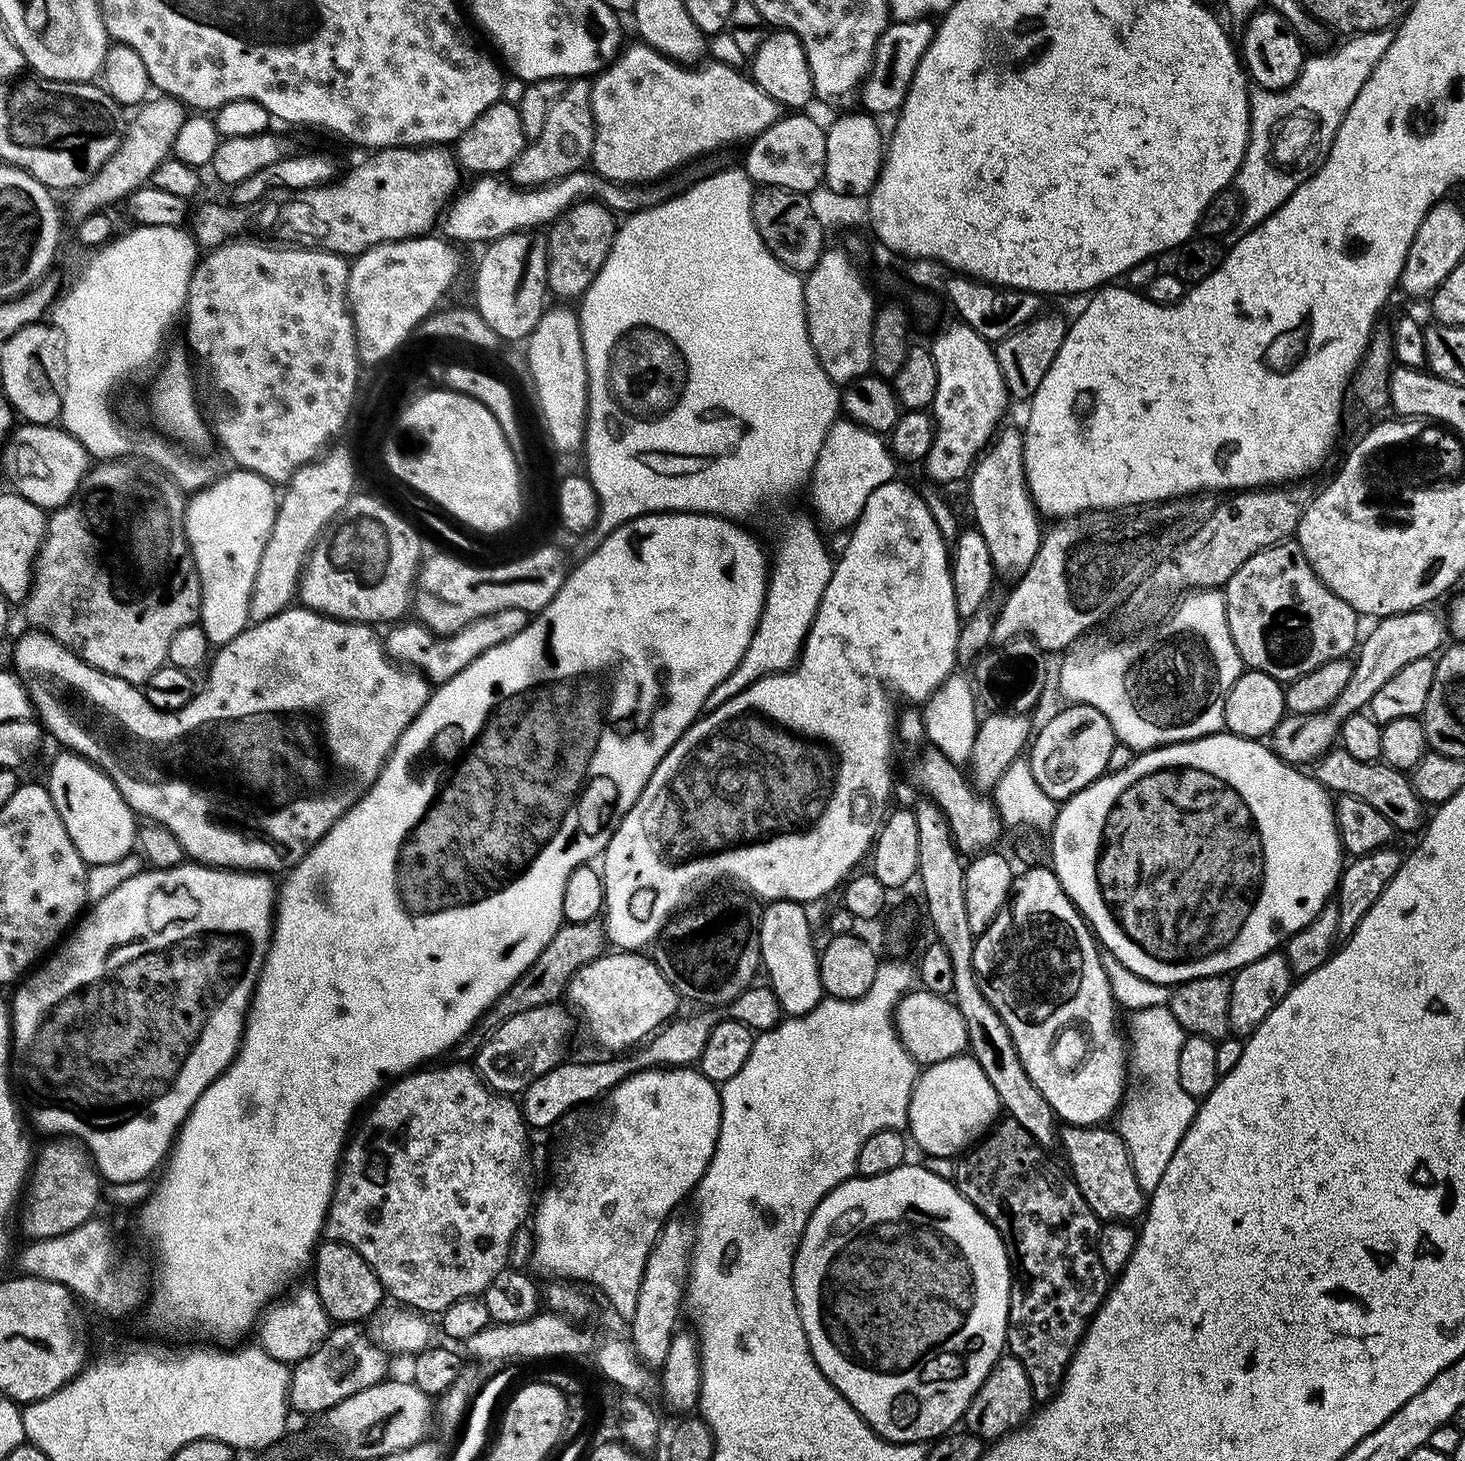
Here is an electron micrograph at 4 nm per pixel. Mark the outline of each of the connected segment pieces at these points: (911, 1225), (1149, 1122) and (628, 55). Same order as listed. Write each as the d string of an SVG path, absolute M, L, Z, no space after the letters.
M905 1162L901 1168L895 1168L886 1174L878 1174L877 1176L857 1175L851 1180L842 1182L834 1190L830 1190L826 1194L826 1198L822 1198L818 1202L818 1206L813 1210L810 1218L806 1222L806 1230L800 1239L800 1245L796 1251L794 1266L792 1267L792 1289L796 1295L796 1305L800 1311L802 1326L806 1330L810 1354L814 1358L818 1370L822 1370L822 1374L836 1387L838 1394L842 1394L842 1398L846 1398L846 1402L850 1402L850 1406L854 1406L854 1410L858 1410L860 1417L880 1437L884 1440L893 1440L895 1444L923 1444L925 1442L938 1440L941 1436L953 1431L963 1421L964 1412L970 1406L970 1402L974 1398L978 1386L982 1386L986 1374L990 1374L994 1362L1005 1351L1008 1338L1008 1296L1012 1293L1012 1270L1008 1263L1008 1252L1004 1249L1004 1239L1000 1236L1000 1231L956 1189L953 1181L943 1180L942 1177L932 1173L925 1166L921 1166L919 1163L918 1165L912 1163Z
M1167 1005L1146 1007L1131 1013L1130 1030L1128 1029L1128 1048L1130 1051L1130 1072L1136 1075L1136 1085L1127 1089L1126 1095L1118 1109L1118 1131L1126 1142L1128 1153L1134 1166L1134 1174L1138 1178L1138 1186L1146 1194L1152 1193L1162 1182L1162 1174L1166 1174L1166 1166L1170 1166L1170 1158L1174 1158L1174 1150L1182 1142L1186 1130L1196 1117L1198 1100L1186 1093L1179 1082L1178 1060L1186 1037L1184 1029L1174 1018Z
M629 43L619 57L591 81L595 136L590 164L604 180L613 180L621 186L659 181L667 177L664 176L667 172L707 152L716 152L739 140L751 141L753 136L766 130L781 115L781 105L770 98L770 94L762 91L755 80L745 73L744 77L742 73L735 72L728 64L685 66L654 51L646 43L635 43Z

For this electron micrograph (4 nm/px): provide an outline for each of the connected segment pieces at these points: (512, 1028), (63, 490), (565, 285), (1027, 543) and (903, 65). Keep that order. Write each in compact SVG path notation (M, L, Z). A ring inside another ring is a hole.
M555 1002L524 1010L495 1025L491 1029L492 1037L474 1056L475 1067L485 1083L501 1094L523 1093L528 1084L565 1059L564 1039L572 1032L571 1015L563 1003ZM500 1072L508 1076L500 1076Z
M27 422L21 425L20 429L19 427L15 429L16 440L20 445L17 446L16 453L12 456L12 480L16 483L15 491L45 510L55 510L71 504L79 493L76 491L82 488L90 471L90 463L88 464L90 454L82 446L82 442L78 442L69 432L64 431L63 427Z
M581 200L579 204L573 204L551 225L547 233L548 291L553 297L560 296L556 298L564 302L583 297L610 254L617 227L617 213L597 200Z
M1004 426L997 431L992 443L981 452L979 460L973 464L966 480L967 484L968 500L972 503L972 516L976 519L973 520L974 527L980 531L982 538L986 538L992 565L996 567L1001 577L1018 578L1030 566L1030 562L1034 562L1042 539L1041 517L1038 515L1036 505L1032 503L1032 495L1028 492L1028 479L1024 473L1024 438L1019 427Z
M931 19L897 20L889 23L888 29L878 40L878 46L874 50L872 66L858 89L858 100L864 103L861 104L863 111L877 118L888 115L891 117L893 114L899 113L912 85L914 74L918 70L918 62L922 62L922 54L926 54L926 50L930 46L933 31L934 24Z

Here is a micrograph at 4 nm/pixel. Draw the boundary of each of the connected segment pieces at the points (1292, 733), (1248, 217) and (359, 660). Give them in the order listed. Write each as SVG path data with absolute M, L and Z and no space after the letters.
M1417 610L1379 617L1373 623L1376 625L1369 630L1368 637L1359 641L1346 690L1342 690L1342 694L1338 694L1336 701L1324 712L1285 715L1271 734L1272 751L1293 766L1311 765L1328 753L1328 749L1337 743L1342 722L1350 718L1350 714L1365 711L1371 705L1374 694L1378 694L1378 690L1382 690L1382 686L1386 686L1386 682L1390 682L1402 666L1410 666L1410 662L1418 662L1418 658L1435 657L1445 647L1445 617L1432 611Z
M1385 30L1383 32L1362 32L1351 38L1345 39L1344 45L1337 52L1328 54L1312 54L1307 57L1302 66L1302 70L1298 74L1298 78L1292 83L1291 88L1285 88L1283 92L1271 92L1265 88L1253 87L1248 98L1248 111L1252 114L1252 120L1248 124L1248 149L1244 155L1244 161L1240 164L1240 170L1236 174L1234 181L1235 191L1238 193L1241 209L1238 221L1241 229L1257 228L1262 222L1266 222L1266 218L1270 218L1270 214L1274 214L1274 210L1278 210L1278 206L1282 206L1286 202L1286 198L1290 198L1290 194L1294 194L1294 190L1298 190L1298 186L1302 186L1302 182L1306 182L1317 172L1324 164L1324 159L1328 157L1330 146L1334 142L1334 134L1338 134L1338 126L1342 122L1342 118L1346 114L1346 110L1350 110L1350 106L1354 102L1354 98L1358 98L1358 90L1362 90L1362 86L1366 82L1366 78L1370 78L1370 74L1374 70L1374 66L1378 66L1378 62L1382 58L1382 54L1386 54L1386 50L1390 46L1393 33Z
M289 606L269 620L255 621L232 641L220 646L207 665L208 681L202 684L185 708L176 712L162 712L155 708L137 685L90 666L77 652L60 644L47 632L28 630L12 652L11 667L27 688L39 723L46 729L47 735L64 744L60 746L65 749L97 764L114 782L133 813L145 821L161 824L180 840L185 853L193 861L213 868L277 874L291 870L328 833L330 826L341 820L371 790L398 738L426 706L430 695L429 681L411 667L393 662L384 650L383 639L379 635L376 637L376 632L377 629L370 624L354 624L351 620L336 620L303 606Z

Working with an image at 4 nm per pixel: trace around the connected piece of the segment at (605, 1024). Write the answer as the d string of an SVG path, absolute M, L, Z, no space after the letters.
M640 950L609 951L578 969L568 983L567 1003L584 1015L593 1038L604 1048L626 1050L639 1045L643 1036L651 1037L681 1011L681 993L663 967L644 955L648 954Z

